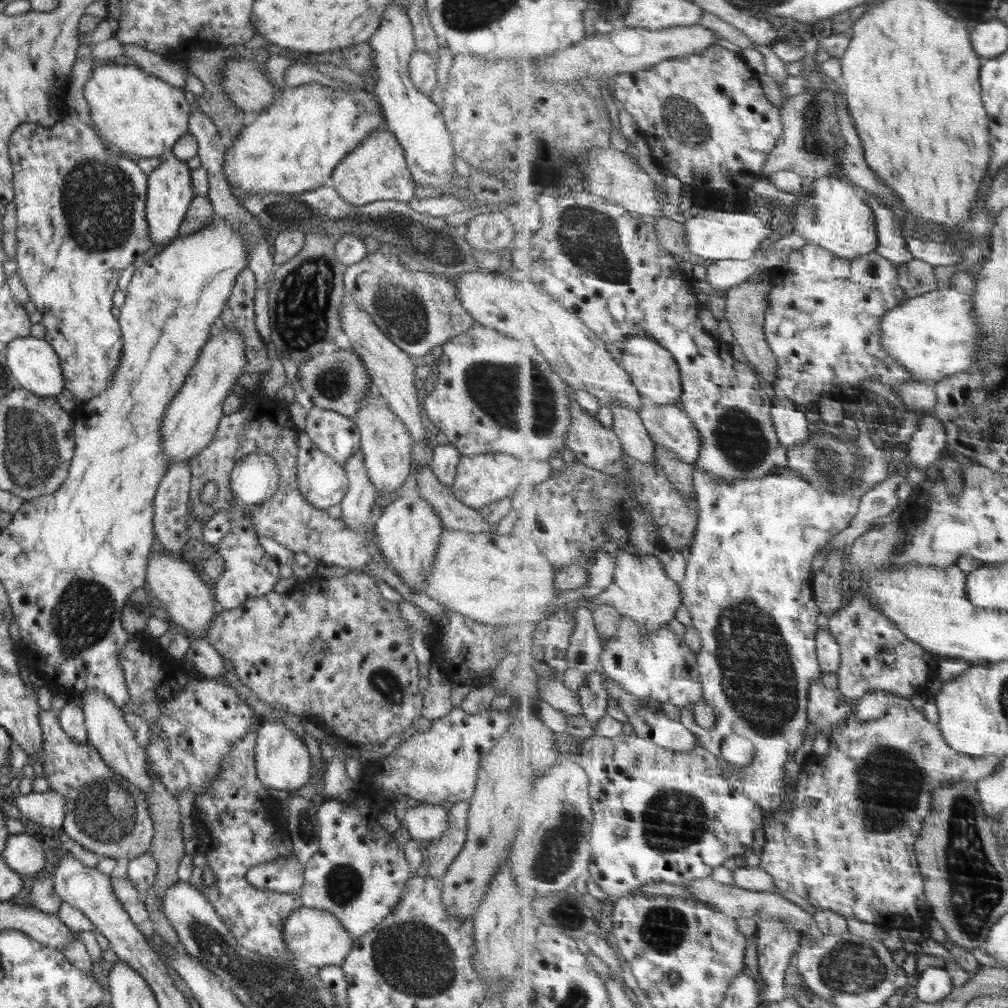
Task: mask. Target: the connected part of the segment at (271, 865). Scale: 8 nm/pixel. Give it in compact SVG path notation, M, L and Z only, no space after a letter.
M293 854L286 859L268 862L246 872L246 881L256 888L296 894L304 884L304 868Z

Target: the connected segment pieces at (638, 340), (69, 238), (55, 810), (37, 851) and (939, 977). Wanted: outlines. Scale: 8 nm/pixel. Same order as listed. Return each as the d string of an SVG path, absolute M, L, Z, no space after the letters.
M648 336L631 337L625 344L622 364L633 377L633 384L638 387L643 396L665 405L681 402L685 386L683 385L681 365L677 362L674 353L659 341Z
M76 110L72 111L70 115L64 115L54 126L46 127L42 124L36 124L36 122L23 122L14 129L8 143L10 162L13 168L13 204L15 204L15 220L17 220L17 251L14 257L18 265L16 274L26 287L29 294L28 302L36 305L36 308L42 313L41 323L45 329L43 340L50 344L50 347L58 355L65 388L74 394L74 400L79 405L88 402L91 398L98 396L99 392L106 390L122 356L123 335L119 328L119 320L116 320L112 314L114 306L112 296L118 289L118 279L122 271L153 246L145 214L148 175L134 160L129 160L127 157L108 149L106 144L102 143L102 139L96 135L94 129L80 120Z
M52 789L44 793L19 795L14 805L24 817L24 821L32 821L40 826L59 830L64 825L64 800Z
M9 834L1 856L5 864L20 876L32 874L36 878L45 872L45 853L40 840L32 835Z
M930 967L920 976L917 984L919 998L930 1003L943 1001L953 994L956 984L946 967Z

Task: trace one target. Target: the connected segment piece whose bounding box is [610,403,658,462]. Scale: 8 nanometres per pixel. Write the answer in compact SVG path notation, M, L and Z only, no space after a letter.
M612 403L610 408L614 416L613 429L621 438L626 454L644 462L658 460L656 443L640 412L620 403Z

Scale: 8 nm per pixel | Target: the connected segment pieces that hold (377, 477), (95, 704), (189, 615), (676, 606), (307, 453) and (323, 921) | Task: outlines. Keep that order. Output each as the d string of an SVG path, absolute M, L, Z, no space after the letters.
M372 382L372 387L366 391L366 395L362 397L362 407L358 409L355 423L358 427L361 443L361 455L366 466L366 472L370 482L376 487L378 496L399 491L404 483L406 477L410 474L410 464L412 464L412 448L415 442L410 437L410 432L404 427L404 423L394 415L394 411L390 411L390 405L386 403L386 399L382 398L380 391L376 390Z
M86 689L80 694L80 697L85 714L88 742L94 745L102 759L108 763L108 767L112 767L114 771L120 773L122 777L136 785L139 790L143 791L143 794L148 796L151 779L145 748L138 745L134 732L128 727L126 719L124 719L120 706L111 701L106 694L96 691L96 689Z
M156 552L150 555L146 567L145 586L154 601L160 602L170 614L172 622L187 630L191 639L206 638L207 630L217 611L213 589L204 583L190 557L175 559L166 552Z
M620 548L616 556L616 576L610 586L601 596L590 601L590 608L598 608L602 604L610 604L621 613L634 618L638 624L646 626L650 632L660 632L668 627L676 618L678 610L685 605L680 583L670 578L660 556L639 551L630 553L626 548Z
M304 431L298 433L297 444L297 484L302 496L319 509L341 503L349 486L343 466L315 448Z
M304 905L296 908L283 929L282 939L286 948L292 951L296 959L305 960L312 966L342 966L354 939L339 923L337 917L330 911L308 908Z

